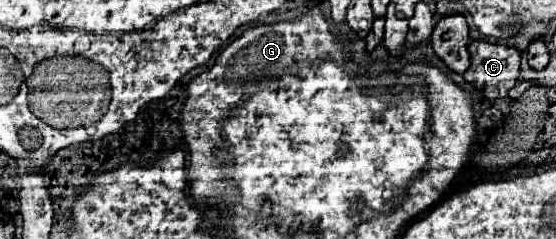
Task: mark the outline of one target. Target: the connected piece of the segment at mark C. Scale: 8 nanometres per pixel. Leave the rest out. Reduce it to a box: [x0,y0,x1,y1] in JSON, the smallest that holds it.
[464,40,520,100]

